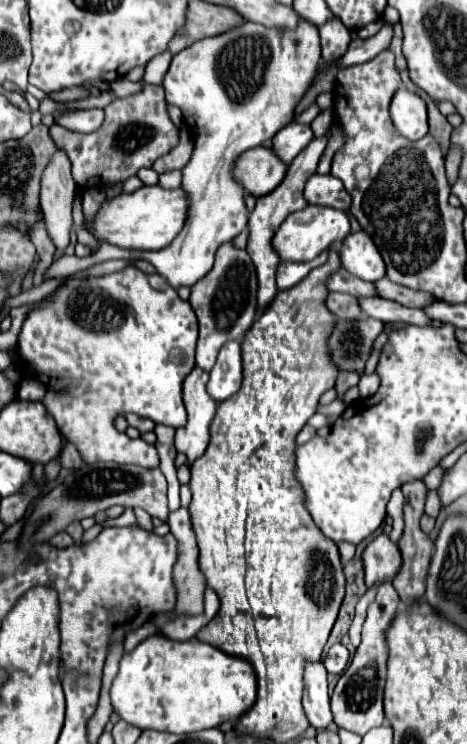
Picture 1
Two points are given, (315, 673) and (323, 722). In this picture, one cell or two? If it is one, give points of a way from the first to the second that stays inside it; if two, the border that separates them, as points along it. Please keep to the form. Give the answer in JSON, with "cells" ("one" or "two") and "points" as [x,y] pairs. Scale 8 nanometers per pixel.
{"cells":"one","points":[[317,694],[324,721]]}

